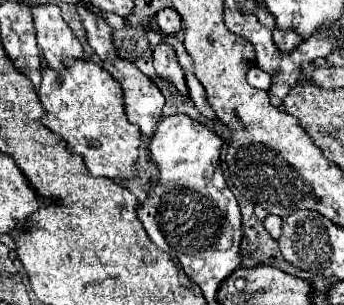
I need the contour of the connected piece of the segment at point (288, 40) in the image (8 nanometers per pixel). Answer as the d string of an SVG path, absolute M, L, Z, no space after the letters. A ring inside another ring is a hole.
M275 29L273 31L273 41L275 41L275 45L277 45L279 51L288 53L294 50L301 43L302 39L294 31L286 31L283 33L283 31Z

